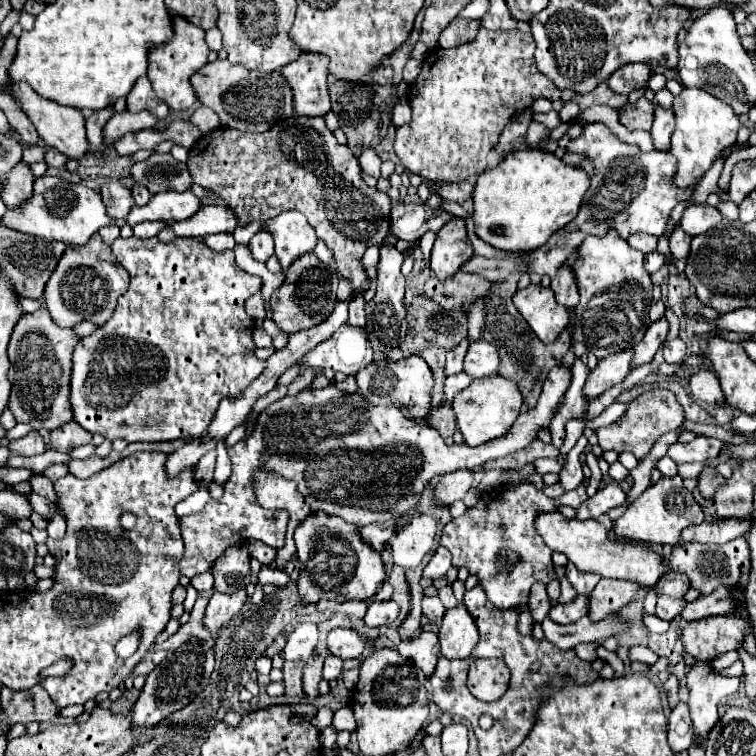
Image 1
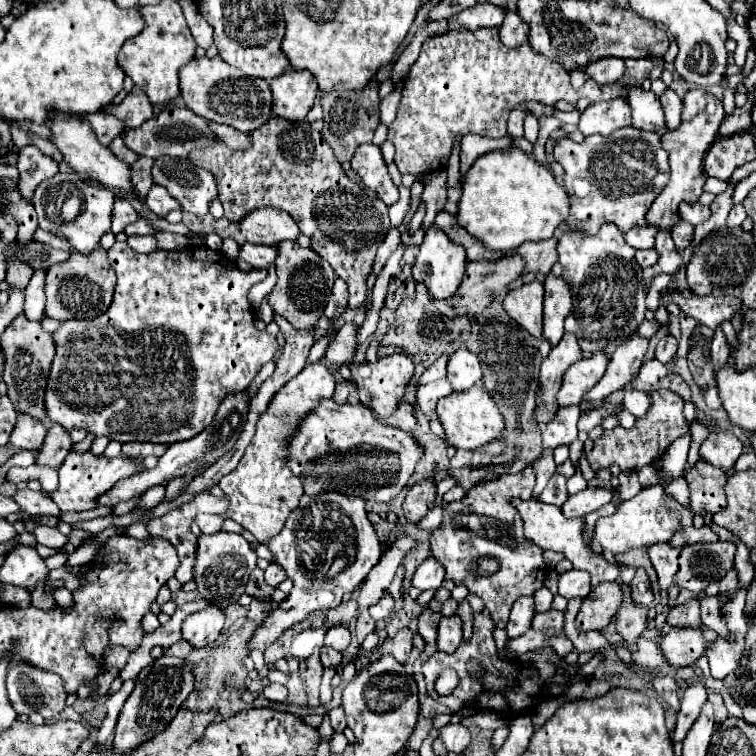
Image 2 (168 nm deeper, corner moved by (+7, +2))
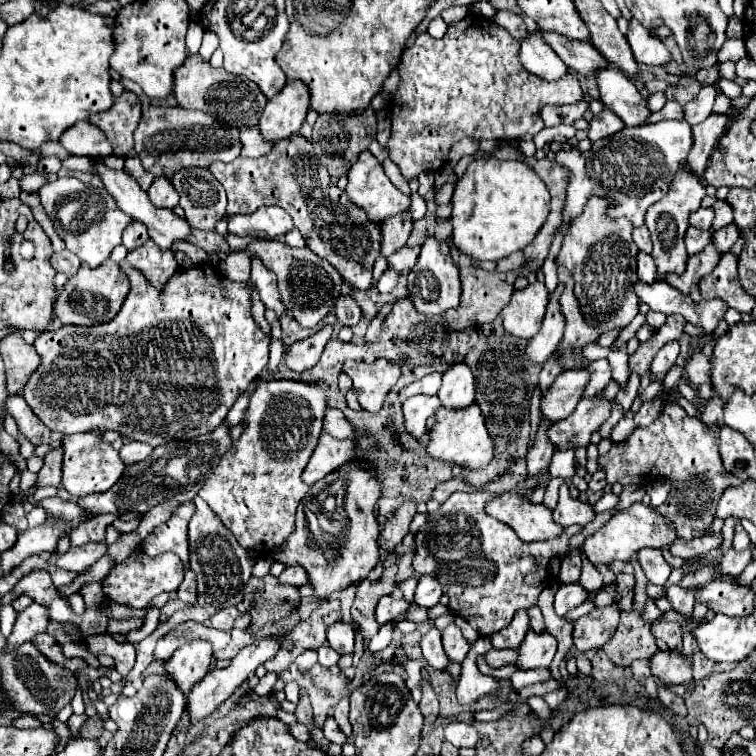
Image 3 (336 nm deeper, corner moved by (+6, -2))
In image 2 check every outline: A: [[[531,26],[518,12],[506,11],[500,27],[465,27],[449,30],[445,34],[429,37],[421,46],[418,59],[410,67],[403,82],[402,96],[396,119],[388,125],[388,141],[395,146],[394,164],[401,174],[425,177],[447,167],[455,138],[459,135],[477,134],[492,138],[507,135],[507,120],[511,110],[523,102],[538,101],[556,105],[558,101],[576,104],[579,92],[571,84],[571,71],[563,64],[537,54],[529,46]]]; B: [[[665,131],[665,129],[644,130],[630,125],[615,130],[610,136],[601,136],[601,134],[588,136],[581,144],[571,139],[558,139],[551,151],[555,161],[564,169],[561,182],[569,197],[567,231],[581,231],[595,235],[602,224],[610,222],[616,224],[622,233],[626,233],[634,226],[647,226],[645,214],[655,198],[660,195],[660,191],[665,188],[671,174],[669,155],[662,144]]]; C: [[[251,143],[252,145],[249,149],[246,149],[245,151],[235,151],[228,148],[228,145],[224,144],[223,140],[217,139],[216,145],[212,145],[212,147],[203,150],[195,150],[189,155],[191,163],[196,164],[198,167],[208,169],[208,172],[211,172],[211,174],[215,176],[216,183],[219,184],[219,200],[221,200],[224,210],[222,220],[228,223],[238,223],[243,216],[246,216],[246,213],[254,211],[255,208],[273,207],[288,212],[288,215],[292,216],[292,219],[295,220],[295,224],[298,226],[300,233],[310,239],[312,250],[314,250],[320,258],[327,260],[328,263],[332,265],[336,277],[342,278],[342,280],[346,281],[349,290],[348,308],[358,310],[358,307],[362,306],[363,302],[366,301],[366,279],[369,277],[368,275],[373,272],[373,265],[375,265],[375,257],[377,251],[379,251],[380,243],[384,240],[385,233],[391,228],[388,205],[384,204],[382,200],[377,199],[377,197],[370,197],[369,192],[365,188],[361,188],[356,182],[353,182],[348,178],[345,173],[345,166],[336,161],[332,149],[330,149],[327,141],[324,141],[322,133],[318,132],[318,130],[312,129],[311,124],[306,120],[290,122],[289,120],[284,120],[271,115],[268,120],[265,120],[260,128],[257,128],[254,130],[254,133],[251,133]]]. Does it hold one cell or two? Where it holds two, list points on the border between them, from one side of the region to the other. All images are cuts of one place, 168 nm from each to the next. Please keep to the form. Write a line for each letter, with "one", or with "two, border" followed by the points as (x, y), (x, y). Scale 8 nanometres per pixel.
A: two, border (499, 27), (499, 40), (507, 47), (517, 48), (524, 43), (528, 45)
B: one
C: one

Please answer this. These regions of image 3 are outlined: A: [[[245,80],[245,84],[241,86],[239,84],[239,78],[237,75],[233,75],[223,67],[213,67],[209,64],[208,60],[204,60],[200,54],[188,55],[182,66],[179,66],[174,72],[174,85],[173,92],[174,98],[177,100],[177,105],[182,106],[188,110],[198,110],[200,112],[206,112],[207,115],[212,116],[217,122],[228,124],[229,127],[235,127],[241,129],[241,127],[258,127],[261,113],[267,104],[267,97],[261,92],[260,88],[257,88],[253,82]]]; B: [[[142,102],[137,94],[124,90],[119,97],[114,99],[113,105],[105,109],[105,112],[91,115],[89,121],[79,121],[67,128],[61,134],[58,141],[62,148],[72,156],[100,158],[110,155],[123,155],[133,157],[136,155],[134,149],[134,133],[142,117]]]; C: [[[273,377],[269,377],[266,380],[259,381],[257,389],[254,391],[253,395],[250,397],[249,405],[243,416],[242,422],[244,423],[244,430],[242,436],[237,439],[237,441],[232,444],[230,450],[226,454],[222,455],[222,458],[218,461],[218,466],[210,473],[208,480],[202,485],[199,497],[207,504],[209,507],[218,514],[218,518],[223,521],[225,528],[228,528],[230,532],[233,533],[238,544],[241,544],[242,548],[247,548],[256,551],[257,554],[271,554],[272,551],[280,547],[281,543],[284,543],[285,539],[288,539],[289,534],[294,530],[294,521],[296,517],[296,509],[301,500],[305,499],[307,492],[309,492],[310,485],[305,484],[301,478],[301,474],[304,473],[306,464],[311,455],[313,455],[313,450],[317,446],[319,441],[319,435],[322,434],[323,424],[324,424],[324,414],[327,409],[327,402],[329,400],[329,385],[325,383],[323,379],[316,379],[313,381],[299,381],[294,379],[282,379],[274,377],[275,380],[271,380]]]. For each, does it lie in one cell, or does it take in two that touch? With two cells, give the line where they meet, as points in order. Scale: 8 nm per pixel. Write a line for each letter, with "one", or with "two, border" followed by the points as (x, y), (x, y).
A: one
B: two, border (88, 122), (94, 123), (105, 134), (112, 154)
C: one

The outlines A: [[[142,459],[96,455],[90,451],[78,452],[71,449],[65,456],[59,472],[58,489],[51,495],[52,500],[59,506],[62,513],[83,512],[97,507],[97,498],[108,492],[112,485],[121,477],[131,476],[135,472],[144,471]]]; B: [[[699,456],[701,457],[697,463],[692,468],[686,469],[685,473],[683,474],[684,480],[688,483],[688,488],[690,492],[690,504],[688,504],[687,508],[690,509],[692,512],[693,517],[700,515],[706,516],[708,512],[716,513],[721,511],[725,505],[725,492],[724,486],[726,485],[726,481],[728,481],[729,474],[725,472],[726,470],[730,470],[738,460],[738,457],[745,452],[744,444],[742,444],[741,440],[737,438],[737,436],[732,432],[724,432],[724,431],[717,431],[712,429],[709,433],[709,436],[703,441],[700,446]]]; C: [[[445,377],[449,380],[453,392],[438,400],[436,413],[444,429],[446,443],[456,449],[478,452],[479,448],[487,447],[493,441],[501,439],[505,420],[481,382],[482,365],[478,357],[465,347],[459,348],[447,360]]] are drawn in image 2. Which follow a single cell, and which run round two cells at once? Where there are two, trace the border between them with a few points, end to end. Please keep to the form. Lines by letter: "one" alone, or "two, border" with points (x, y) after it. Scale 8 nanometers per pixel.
A: one
B: two, border (701, 458), (704, 457), (713, 465), (725, 470)
C: two, border (480, 382), (476, 382), (466, 390), (453, 392)

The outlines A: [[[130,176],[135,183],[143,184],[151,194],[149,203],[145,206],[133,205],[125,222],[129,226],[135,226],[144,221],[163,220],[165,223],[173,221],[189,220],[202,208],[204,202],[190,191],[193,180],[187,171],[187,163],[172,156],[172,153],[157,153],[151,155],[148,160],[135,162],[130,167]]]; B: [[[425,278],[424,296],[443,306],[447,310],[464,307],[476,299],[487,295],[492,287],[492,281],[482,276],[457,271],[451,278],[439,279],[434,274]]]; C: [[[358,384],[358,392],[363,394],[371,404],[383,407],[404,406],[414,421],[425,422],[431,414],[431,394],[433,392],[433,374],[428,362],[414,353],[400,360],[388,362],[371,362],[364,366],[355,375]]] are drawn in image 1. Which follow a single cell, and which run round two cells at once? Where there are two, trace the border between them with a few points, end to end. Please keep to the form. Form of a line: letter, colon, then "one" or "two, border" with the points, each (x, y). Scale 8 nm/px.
A: two, border (189, 190), (168, 190), (151, 196)
B: one
C: one

